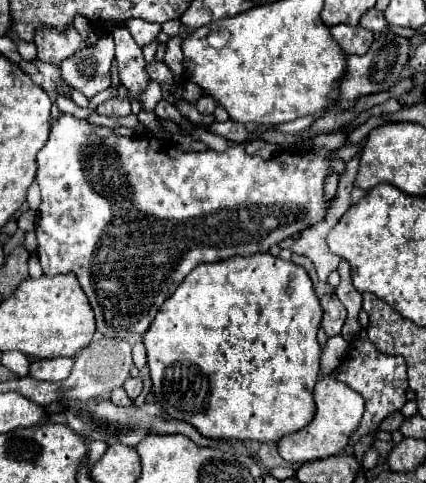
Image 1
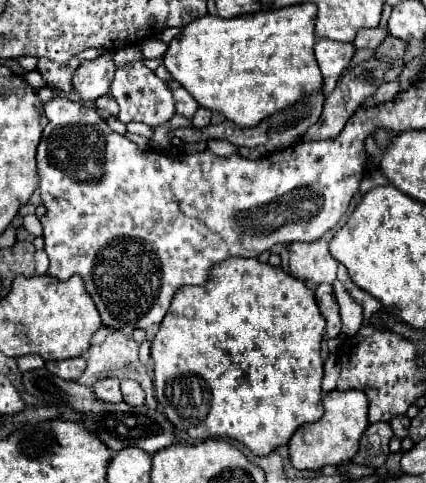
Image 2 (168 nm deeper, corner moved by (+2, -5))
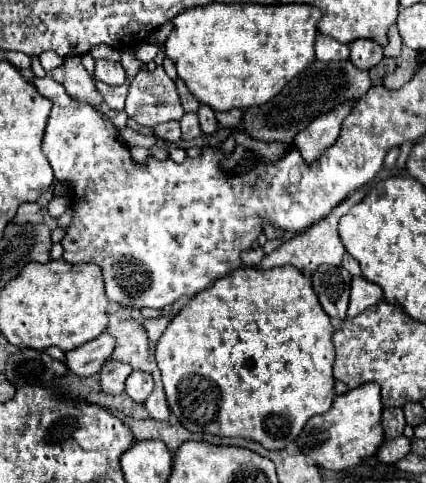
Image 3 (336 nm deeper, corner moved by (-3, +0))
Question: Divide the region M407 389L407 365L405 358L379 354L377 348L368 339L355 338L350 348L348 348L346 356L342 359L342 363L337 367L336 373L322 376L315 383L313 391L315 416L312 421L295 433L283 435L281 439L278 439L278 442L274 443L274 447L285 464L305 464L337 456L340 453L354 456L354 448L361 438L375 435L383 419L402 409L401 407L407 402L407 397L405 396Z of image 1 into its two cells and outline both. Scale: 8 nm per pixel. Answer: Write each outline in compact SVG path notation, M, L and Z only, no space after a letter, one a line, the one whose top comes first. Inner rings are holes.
M355 338L334 375L340 383L357 391L364 399L363 417L357 430L349 436L348 444L344 450L347 455L354 456L356 443L368 435L375 435L381 421L386 419L388 415L400 411L407 402L405 396L408 389L407 365L405 358L379 354L377 348L368 339Z
M334 374L322 376L315 383L313 391L315 416L303 429L289 435L283 435L274 443L278 455L285 464L305 464L344 453L349 436L357 430L363 417L364 399L344 383L340 383Z

